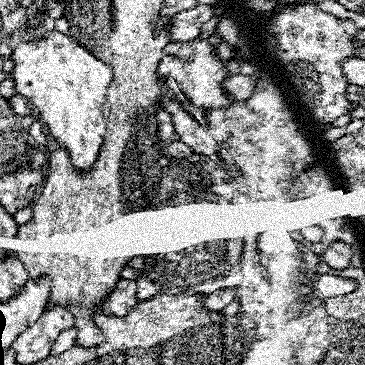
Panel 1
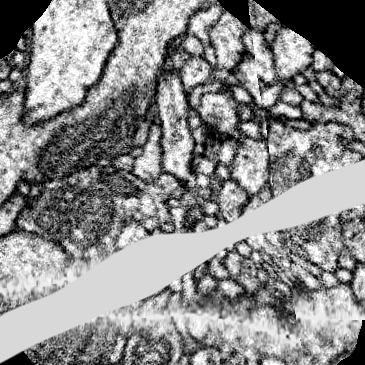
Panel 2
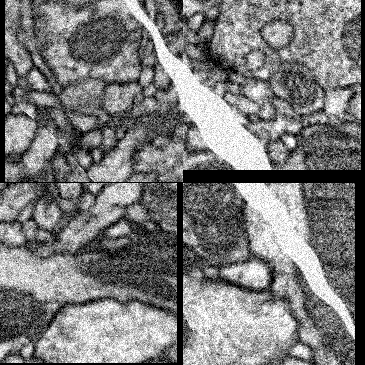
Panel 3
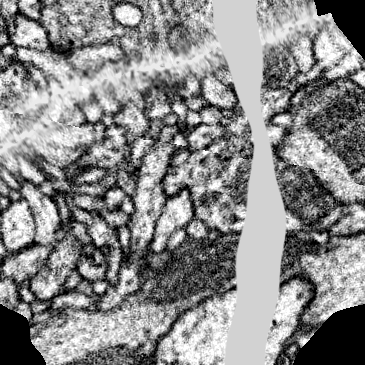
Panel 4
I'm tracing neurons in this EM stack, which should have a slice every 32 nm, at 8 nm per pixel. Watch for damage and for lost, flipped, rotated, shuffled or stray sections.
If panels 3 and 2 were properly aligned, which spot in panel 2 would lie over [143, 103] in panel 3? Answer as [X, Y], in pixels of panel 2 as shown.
[214, 215]

